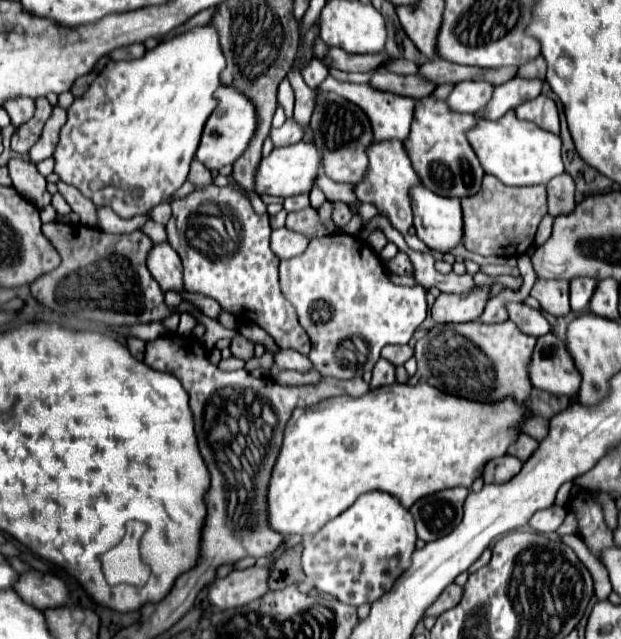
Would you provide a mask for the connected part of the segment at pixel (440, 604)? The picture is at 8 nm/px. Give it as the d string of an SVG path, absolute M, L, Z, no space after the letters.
M457 584L447 586L447 590L443 590L443 594L433 602L433 606L427 610L427 614L423 618L427 618L427 616L435 616L437 618L445 610L457 606L457 602L461 600L461 594L463 594L463 588L461 586L457 586Z

